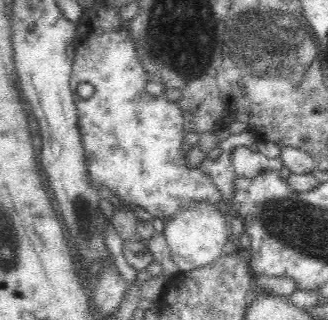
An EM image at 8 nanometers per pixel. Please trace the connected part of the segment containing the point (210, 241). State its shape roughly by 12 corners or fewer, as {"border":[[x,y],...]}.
{"border":[[210,202],[163,219],[180,272],[216,265],[229,217]]}

